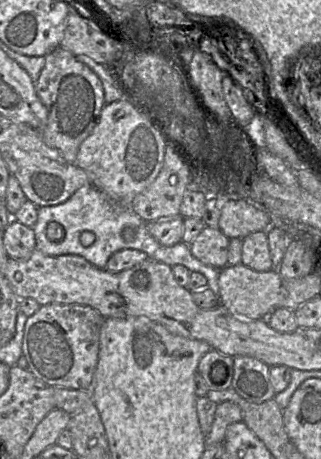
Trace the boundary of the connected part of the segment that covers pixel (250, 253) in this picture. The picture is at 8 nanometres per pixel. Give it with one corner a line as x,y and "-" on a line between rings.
254,232
242,239
241,264
257,272
272,270
267,232

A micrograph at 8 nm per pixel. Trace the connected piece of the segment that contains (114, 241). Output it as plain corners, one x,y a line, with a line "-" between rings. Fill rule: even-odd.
85,185
78,189
65,202
55,206
45,206
37,208
37,220
32,227
35,235
36,249
47,256
78,255
87,260
94,267
105,269
110,256
123,249
139,250
147,254
148,258
164,263
170,267
183,265
191,272
198,272
205,276
208,281
208,288
213,291
219,300
218,278
220,269
206,265
196,259
191,251
189,244
179,242
173,246
161,245
147,230
147,222
140,218
128,204
120,204
111,200
104,192
98,190
93,185
-
49,222
59,223
64,230
64,238
60,242
50,241
46,236
46,227
-
83,231
90,231
95,235
95,240
90,246
83,246
80,242
80,235

